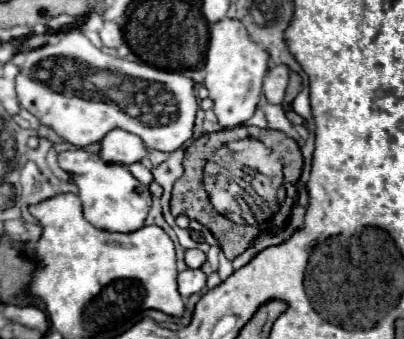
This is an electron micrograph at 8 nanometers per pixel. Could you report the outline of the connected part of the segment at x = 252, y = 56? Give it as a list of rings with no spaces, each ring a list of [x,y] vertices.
[[[222,19],[210,27],[210,45],[204,67],[204,85],[210,91],[210,99],[214,101],[214,113],[220,127],[230,129],[244,125],[256,111],[262,93],[262,79],[268,71],[268,53],[250,41],[248,31],[244,25],[240,25],[240,21]]]

